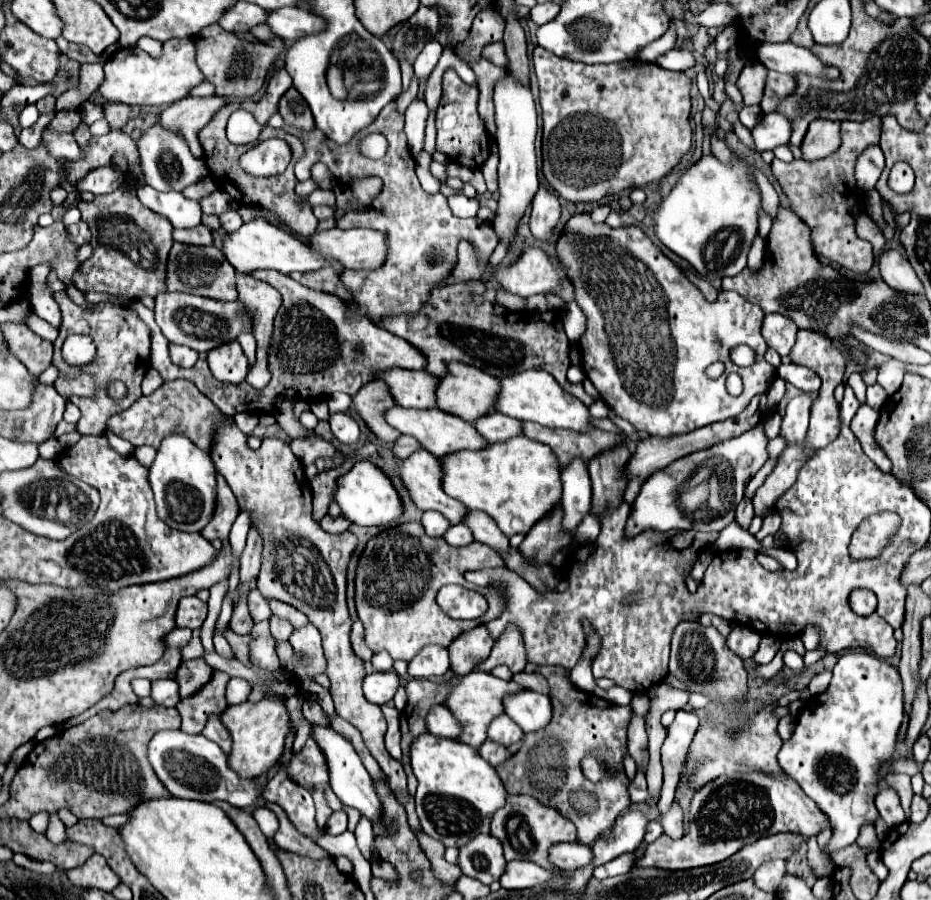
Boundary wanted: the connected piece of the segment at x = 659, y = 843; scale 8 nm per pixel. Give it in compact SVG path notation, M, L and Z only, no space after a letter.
M759 771L741 773L739 779L727 779L725 775L721 775L695 791L689 807L687 833L679 841L659 837L651 845L647 845L643 857L639 857L633 867L679 871L703 867L707 863L713 865L725 861L743 845L753 843L761 837L775 833L799 833L803 837L811 837L827 825L827 815L819 811L819 807L785 771L781 771L779 775L767 775Z

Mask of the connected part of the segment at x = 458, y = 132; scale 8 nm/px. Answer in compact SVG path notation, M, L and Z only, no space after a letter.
M447 69L443 75L443 97L437 109L437 151L447 155L451 161L457 161L459 165L467 169L481 169L481 165L487 161L491 149L489 149L489 133L477 113L477 97L479 89L465 85L455 69Z

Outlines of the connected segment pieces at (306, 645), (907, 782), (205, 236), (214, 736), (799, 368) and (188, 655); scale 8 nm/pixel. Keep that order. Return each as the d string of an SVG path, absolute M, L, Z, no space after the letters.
M307 623L305 627L301 629L295 629L289 637L289 643L293 645L295 651L303 653L305 659L309 661L307 667L297 667L293 673L295 675L305 675L305 677L311 677L315 673L323 673L325 671L325 657L323 657L323 649L321 649L321 635L319 631Z
M889 773L885 775L885 781L891 789L897 791L899 799L901 799L901 805L909 817L909 805L911 805L911 797L913 797L913 789L911 789L911 779L909 775L895 775L895 773Z
M197 225L197 229L173 229L173 239L189 245L211 245L213 237L205 225Z
M211 715L205 729L203 729L203 735L211 741L215 741L225 753L231 751L231 735L229 731L225 729L225 725L221 723L221 717L219 715Z
M783 363L777 367L777 375L787 383L793 383L797 389L805 393L817 393L821 387L821 379L805 365L797 363Z
M201 628L192 631L192 638L187 647L181 650L182 660L190 660L202 656L204 648L200 639Z

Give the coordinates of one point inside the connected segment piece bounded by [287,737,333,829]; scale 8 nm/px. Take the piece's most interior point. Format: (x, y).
(308, 768)

